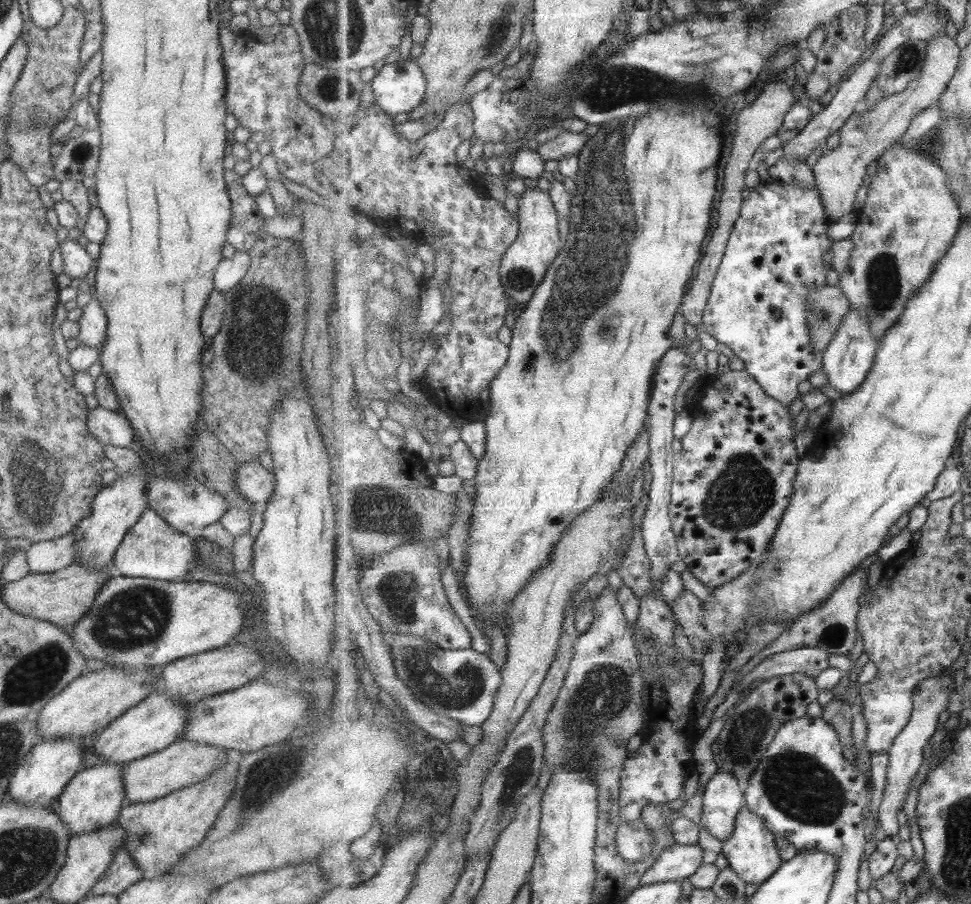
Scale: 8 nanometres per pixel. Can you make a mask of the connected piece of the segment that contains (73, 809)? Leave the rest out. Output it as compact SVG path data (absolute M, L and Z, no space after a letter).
M98 762L92 767L77 771L63 787L61 794L52 800L50 807L62 820L68 834L87 834L112 825L121 807L126 803L122 787L122 766L114 762Z

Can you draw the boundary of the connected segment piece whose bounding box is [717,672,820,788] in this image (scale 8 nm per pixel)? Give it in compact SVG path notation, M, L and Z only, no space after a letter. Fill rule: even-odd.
M802 672L766 679L735 708L731 722L727 722L725 730L721 732L721 749L717 755L720 768L733 771L741 786L746 788L751 775L762 761L761 753L769 748L778 730L786 726L787 722L806 717L809 704L818 700L819 693L816 678ZM735 752L739 752L739 756L735 756Z

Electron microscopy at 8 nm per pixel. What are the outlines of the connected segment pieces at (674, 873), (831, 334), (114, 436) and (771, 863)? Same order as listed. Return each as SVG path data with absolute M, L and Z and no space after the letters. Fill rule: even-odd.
M675 845L664 850L658 861L642 876L643 886L662 882L682 882L692 877L704 863L705 850L699 846Z
M841 286L814 288L807 308L812 347L825 352L842 325L843 317L852 309L850 298Z
M99 405L88 409L85 427L87 433L104 446L128 449L135 439L135 433L121 410L107 410Z
M749 808L739 811L732 837L723 843L722 853L727 857L730 867L748 884L760 884L769 881L784 863L779 850L777 836L766 822Z

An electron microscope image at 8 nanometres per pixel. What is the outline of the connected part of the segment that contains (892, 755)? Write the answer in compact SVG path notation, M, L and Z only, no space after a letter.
M941 675L940 677L931 677L924 680L914 694L914 713L912 718L903 730L902 734L895 739L894 745L889 749L889 765L887 767L887 785L883 793L881 805L879 805L879 820L881 827L885 830L886 836L895 839L899 836L901 822L904 822L903 815L897 813L897 808L903 804L903 800L908 798L907 790L913 780L913 776L919 772L925 756L925 746L933 735L937 734L939 726L939 714L947 710L953 690L955 680L951 675Z

